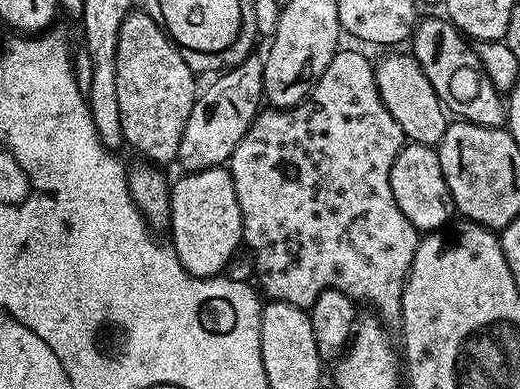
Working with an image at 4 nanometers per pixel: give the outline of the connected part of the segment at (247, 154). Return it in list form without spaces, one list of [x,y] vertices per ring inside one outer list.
[[[337,50],[330,65],[326,65],[326,73],[322,73],[322,77],[318,77],[318,85],[314,85],[312,92],[301,103],[283,109],[261,110],[245,136],[238,142],[226,166],[232,172],[234,193],[238,193],[238,209],[242,213],[242,225],[244,226],[243,242],[246,244],[247,250],[251,251],[256,258],[254,279],[259,290],[265,296],[268,294],[269,300],[311,309],[314,301],[318,301],[322,292],[338,289],[342,293],[346,293],[353,301],[359,301],[361,304],[363,304],[362,302],[369,303],[373,307],[369,308],[381,320],[393,319],[396,321],[400,317],[402,293],[404,283],[408,280],[408,270],[414,261],[414,253],[421,240],[416,227],[410,225],[410,221],[406,221],[402,209],[398,209],[398,201],[394,201],[394,193],[390,189],[390,169],[394,165],[394,157],[398,157],[398,153],[406,146],[406,140],[402,129],[398,129],[398,121],[394,121],[394,117],[390,117],[386,105],[382,105],[373,60],[368,60],[360,51],[344,50]]]

